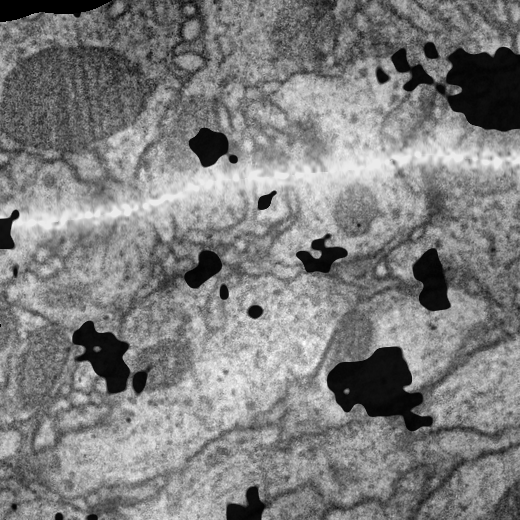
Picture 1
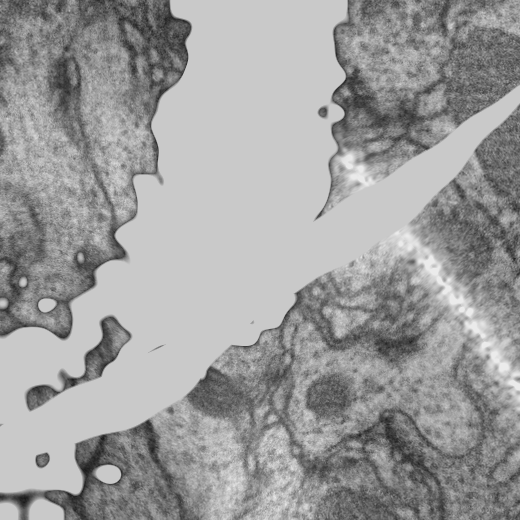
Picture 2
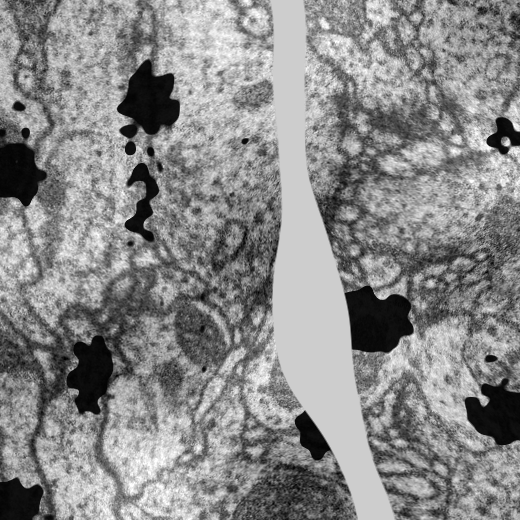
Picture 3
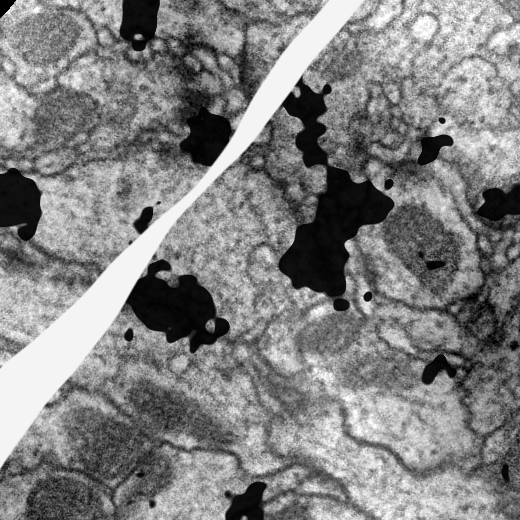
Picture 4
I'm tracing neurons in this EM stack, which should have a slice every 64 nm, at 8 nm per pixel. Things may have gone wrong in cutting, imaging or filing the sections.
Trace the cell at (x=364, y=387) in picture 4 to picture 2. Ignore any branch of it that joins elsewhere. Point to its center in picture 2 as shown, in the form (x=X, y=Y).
(x=203, y=430)

